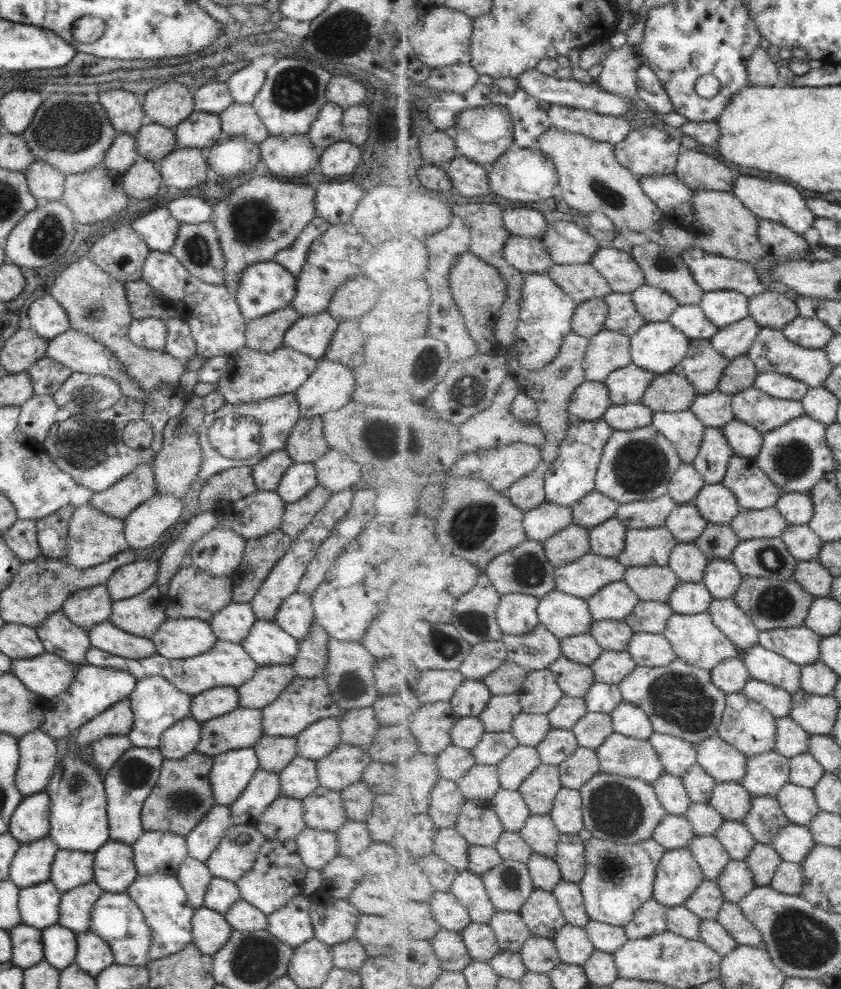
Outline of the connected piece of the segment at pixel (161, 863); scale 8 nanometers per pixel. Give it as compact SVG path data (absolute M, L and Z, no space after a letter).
M144 831L131 845L136 874L161 873L175 876L187 856L186 840L171 832Z

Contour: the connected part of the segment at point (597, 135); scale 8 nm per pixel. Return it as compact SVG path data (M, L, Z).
M552 104L548 109L552 126L563 132L584 134L593 140L616 145L632 131L631 117L618 117L588 109Z

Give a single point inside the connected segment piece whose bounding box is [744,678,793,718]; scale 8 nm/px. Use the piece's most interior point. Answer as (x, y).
(779, 702)

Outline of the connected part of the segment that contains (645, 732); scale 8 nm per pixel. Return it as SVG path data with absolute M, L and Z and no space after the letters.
M624 701L612 713L614 732L647 740L655 731L647 713L637 705Z

